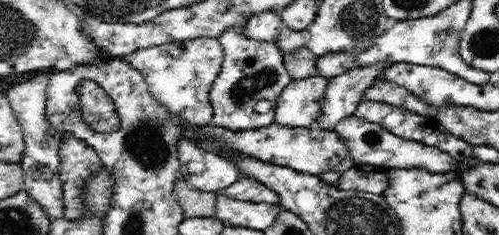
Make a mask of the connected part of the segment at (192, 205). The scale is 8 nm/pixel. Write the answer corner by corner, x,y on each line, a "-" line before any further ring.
185,174
174,180
172,196
180,204
185,219
189,217
212,217
215,215
219,192
194,187

